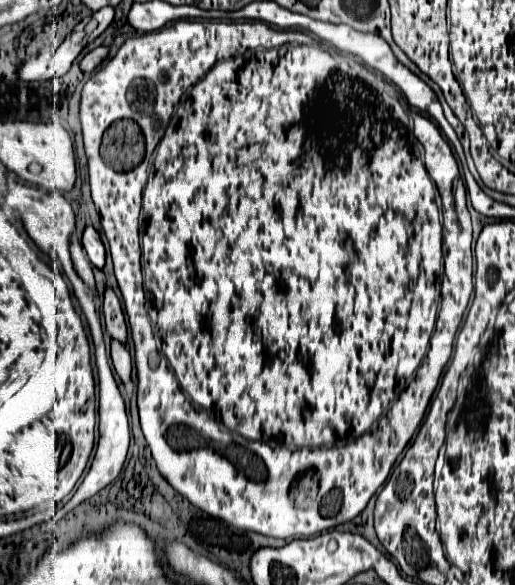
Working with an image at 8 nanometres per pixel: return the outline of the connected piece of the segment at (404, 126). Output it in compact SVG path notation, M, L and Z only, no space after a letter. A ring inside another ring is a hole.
M178 20L170 26L164 26L160 32L128 38L120 46L116 56L106 60L100 70L90 76L80 94L80 124L88 158L92 200L100 212L102 228L110 244L114 274L122 292L128 326L134 340L140 426L152 450L152 458L168 484L184 498L188 498L196 508L228 522L238 530L252 530L282 540L310 538L352 520L366 508L374 492L386 482L390 468L425 417L430 398L438 386L450 354L453 353L452 345L458 326L474 290L472 224L466 208L466 188L452 148L440 134L438 126L430 118L412 110L412 128L410 116L400 104L400 92L392 82L386 82L386 78L370 72L364 64L356 62L350 56L334 56L318 42L306 44L306 40L312 38L298 30L270 28L264 22L228 24ZM118 118L132 118L146 136L146 160L130 172L110 170L100 156L102 134ZM436 188L440 192L444 210L444 258ZM142 258L146 260L146 292ZM308 468L316 470L320 478L318 498L312 500L308 508L296 508L288 500L288 492L292 482Z

